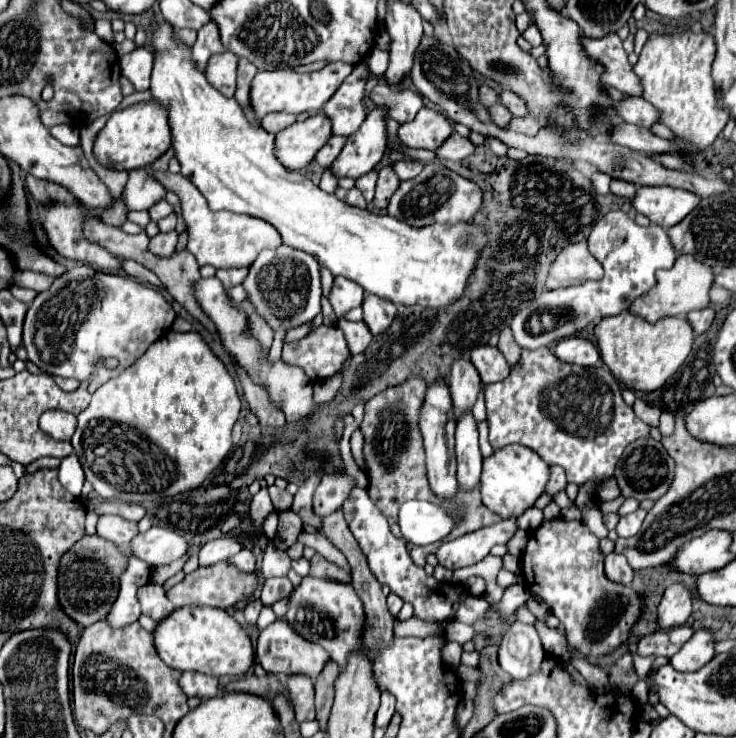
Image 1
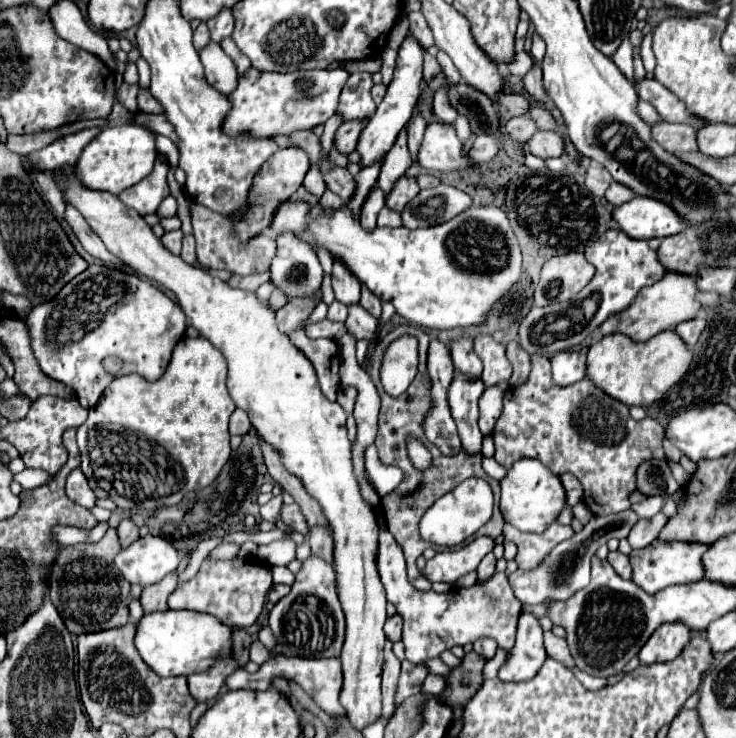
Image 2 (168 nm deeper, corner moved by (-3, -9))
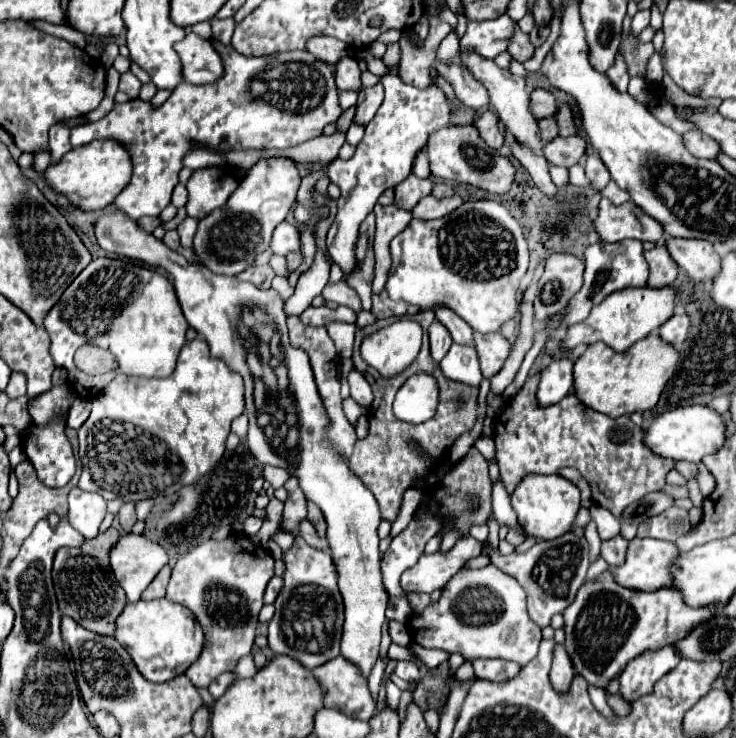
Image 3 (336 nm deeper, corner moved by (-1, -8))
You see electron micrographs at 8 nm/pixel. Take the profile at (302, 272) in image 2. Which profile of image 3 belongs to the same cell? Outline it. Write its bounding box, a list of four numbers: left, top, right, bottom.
[270,222,300,256]

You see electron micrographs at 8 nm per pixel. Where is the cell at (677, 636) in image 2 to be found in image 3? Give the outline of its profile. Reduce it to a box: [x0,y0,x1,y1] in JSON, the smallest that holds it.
[618,646,680,704]

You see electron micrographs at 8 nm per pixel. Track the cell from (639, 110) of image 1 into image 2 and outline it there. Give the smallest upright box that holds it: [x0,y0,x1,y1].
[652,121,696,153]

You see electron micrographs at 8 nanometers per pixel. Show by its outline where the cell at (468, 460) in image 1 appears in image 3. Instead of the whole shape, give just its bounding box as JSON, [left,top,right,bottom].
[440,344,482,386]

